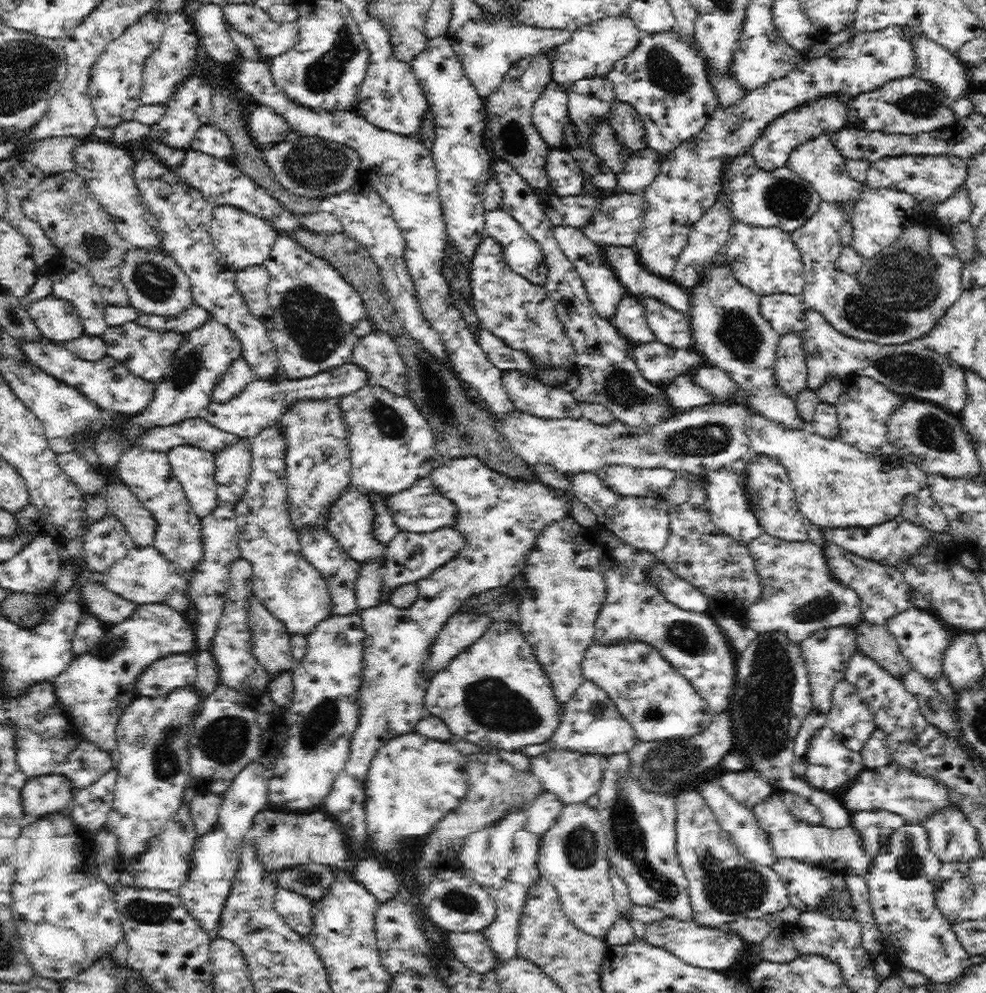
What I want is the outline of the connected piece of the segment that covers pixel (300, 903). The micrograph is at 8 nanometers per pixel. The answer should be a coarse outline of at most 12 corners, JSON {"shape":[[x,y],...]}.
{"shape":[[278,887],[275,907],[296,932],[312,928],[312,900]]}

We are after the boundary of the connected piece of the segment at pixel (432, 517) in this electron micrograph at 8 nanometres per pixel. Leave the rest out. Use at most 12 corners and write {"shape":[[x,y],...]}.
{"shape":[[430,477],[386,497],[398,530],[450,527],[455,507]]}

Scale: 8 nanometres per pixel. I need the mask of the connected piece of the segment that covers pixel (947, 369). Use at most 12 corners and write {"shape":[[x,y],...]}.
{"shape":[[792,294],[759,296],[780,336],[800,335],[807,386],[876,379],[957,417],[967,372],[921,340],[840,334]]}

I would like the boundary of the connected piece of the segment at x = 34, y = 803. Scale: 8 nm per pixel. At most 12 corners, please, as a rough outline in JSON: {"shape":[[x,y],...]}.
{"shape":[[67,775],[30,777],[29,817],[70,816],[76,788]]}

